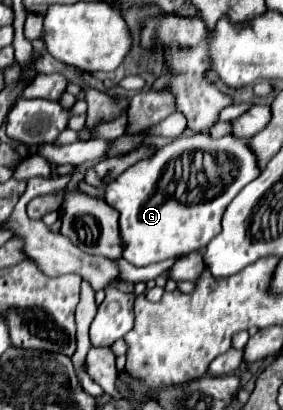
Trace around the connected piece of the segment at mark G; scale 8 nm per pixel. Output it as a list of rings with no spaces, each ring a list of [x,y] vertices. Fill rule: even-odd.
[[[180,136],[150,158],[132,164],[106,186],[108,204],[120,212],[120,234],[126,244],[124,258],[134,266],[148,266],[152,262],[178,258],[198,248],[206,248],[208,242],[222,230],[220,220],[226,206],[258,174],[260,168],[256,154],[250,148],[250,138],[236,136]],[[176,162],[180,162],[180,168],[192,168],[192,164],[208,164],[210,174],[204,182],[204,202],[180,202],[170,192],[170,184],[176,180],[174,174],[170,174],[170,168]]]

